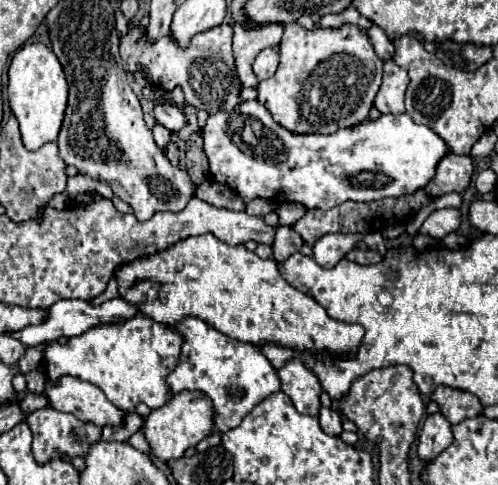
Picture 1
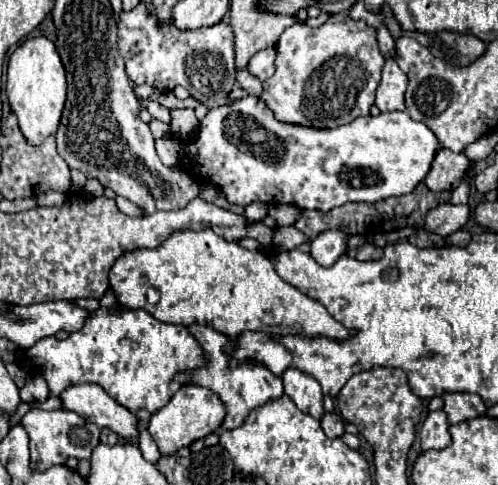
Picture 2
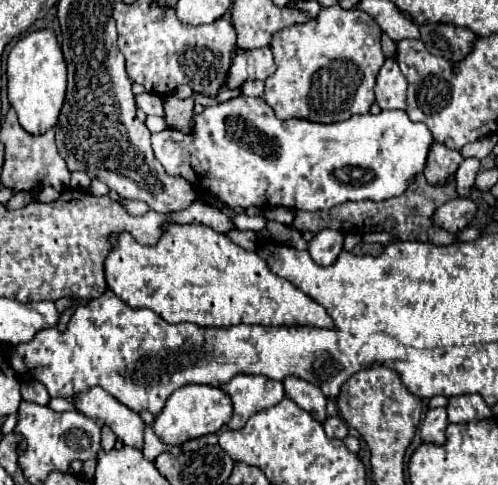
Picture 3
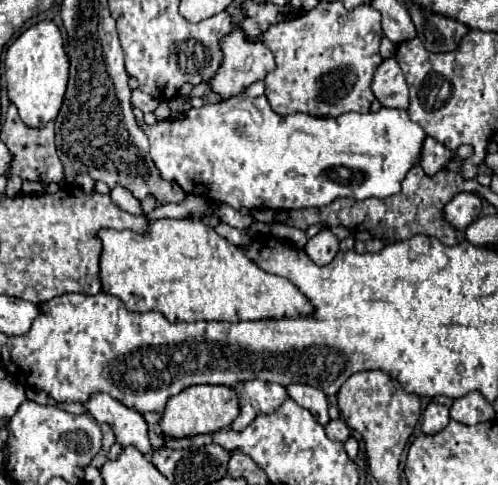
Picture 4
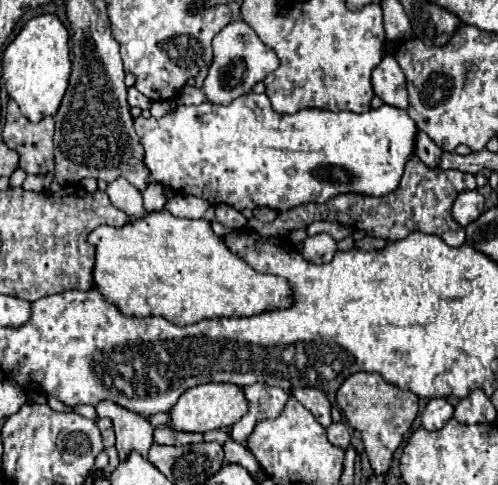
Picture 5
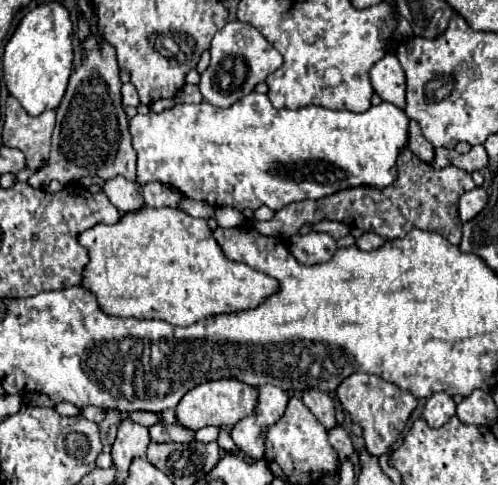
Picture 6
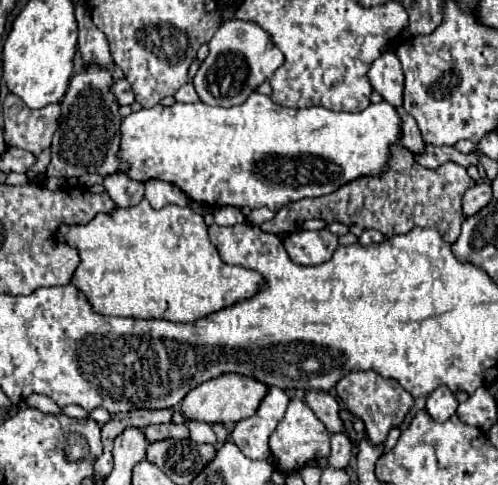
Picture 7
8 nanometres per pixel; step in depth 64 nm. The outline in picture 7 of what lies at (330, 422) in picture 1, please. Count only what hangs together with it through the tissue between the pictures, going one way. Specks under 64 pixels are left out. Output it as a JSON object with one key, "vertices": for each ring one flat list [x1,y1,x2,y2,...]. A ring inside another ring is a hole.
{"vertices":[[338,432,338,434,330,436,330,444,332,444,332,454,328,458,328,466,346,468,350,464,350,458,352,458,350,438,344,432]]}

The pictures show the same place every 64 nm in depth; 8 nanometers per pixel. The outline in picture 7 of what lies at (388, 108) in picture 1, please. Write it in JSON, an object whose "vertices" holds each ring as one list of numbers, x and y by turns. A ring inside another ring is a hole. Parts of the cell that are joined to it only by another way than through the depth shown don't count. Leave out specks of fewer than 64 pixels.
{"vertices":[[384,52,378,60,374,60,372,68,368,70,368,78,372,88,392,106,402,108,404,96,404,74,400,60,394,52]]}

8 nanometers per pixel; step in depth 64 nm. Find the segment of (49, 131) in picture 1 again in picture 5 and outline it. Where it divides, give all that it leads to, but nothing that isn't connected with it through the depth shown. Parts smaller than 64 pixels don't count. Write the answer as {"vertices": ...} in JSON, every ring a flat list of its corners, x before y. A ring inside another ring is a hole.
{"vertices":[[52,14,32,18,20,34,8,44,2,56,2,80,10,98,20,106,20,112,30,122,40,122,46,116,54,116,60,108,62,96,68,86,72,64,68,50,68,30]]}

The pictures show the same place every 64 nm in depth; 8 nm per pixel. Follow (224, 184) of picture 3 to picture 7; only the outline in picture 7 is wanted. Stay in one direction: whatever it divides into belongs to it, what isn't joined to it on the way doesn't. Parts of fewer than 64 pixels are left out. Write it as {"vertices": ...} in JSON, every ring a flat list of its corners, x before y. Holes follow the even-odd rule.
{"vertices":[[252,92,244,104,240,106,232,106,232,108,220,108,220,106,208,106,204,102,196,102,196,104,174,104,174,106,152,106,152,108,144,108,140,112,132,112,128,118,124,118,122,124,122,144,120,144,120,156,124,156,124,160,130,162,130,172,128,176,132,180,138,182,148,182,148,180,164,180,170,184,178,184,178,188,190,196,196,202,206,202,212,208,216,206,236,206,236,208,262,208,268,206,272,212,278,212,282,206,294,202,294,200,302,200,302,198,318,198,318,196,326,196,336,192,340,186,364,178,364,176,372,176,372,178,382,178,384,172,388,170,388,162,390,162,390,146,396,144,396,140,400,140,402,136,402,120,396,112,396,108,388,102,380,102,380,104,370,104,364,112,334,112,334,110,326,110,322,106,310,106,310,108,284,108,278,106,270,100,270,96]]}

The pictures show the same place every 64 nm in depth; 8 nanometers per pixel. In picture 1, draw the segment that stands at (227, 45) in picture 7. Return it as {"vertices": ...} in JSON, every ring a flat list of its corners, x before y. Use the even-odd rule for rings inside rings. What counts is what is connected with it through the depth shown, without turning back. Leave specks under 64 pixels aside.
{"vertices":[[270,46,270,48,262,50,254,60,254,74,258,76,258,80,266,80,266,78,274,76,278,62,280,62,280,48,278,46]]}

